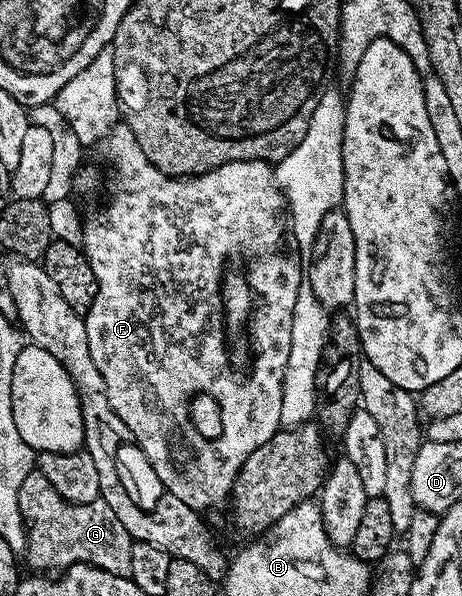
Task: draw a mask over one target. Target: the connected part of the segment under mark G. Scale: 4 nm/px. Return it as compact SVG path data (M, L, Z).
M33 469L25 477L25 481L21 481L19 508L23 526L27 528L25 558L27 558L32 572L55 573L60 569L71 567L75 563L88 563L90 567L100 567L115 576L130 578L132 573L130 554L134 541L117 517L113 515L113 510L109 509L109 505L103 503L101 498L94 499L92 503L70 503L68 499L61 497L61 493L57 493L57 489L53 489L49 477L45 477L38 470Z

